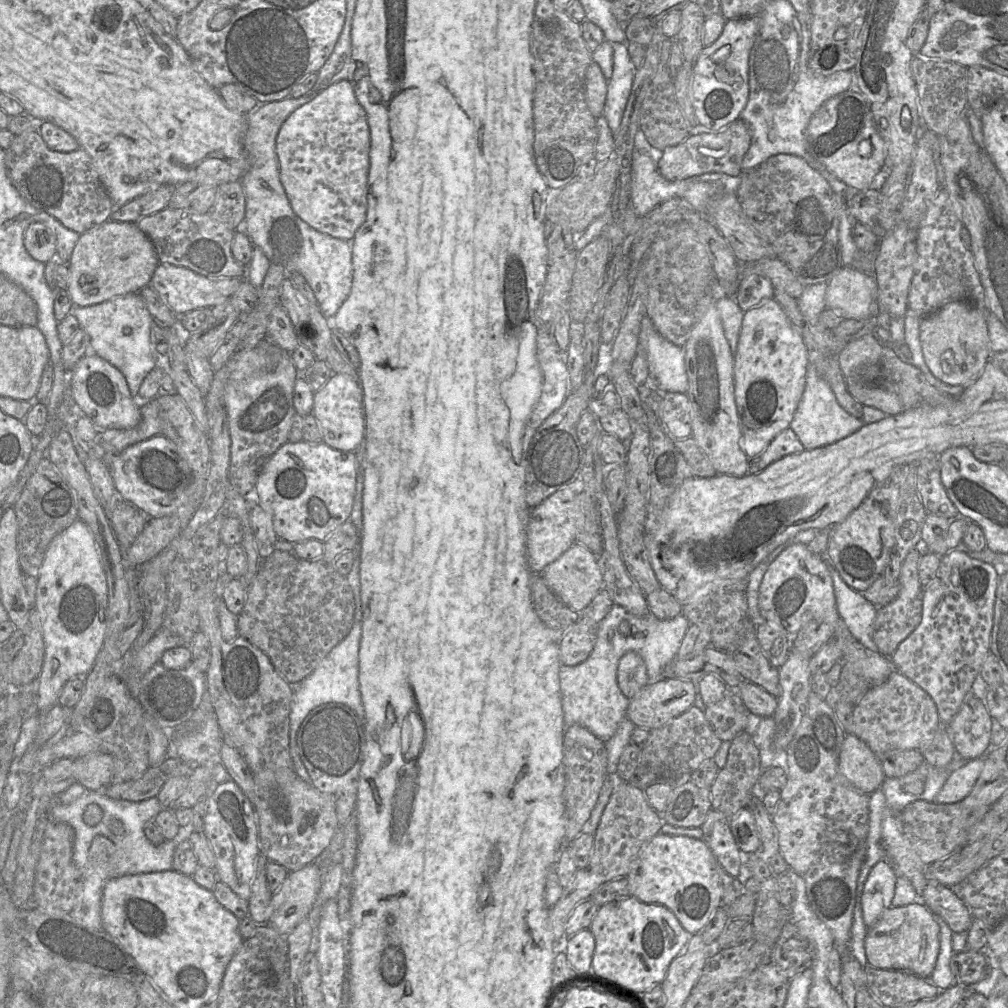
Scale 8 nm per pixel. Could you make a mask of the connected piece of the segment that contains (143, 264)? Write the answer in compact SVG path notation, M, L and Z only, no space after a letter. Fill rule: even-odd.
M112 219L80 235L68 262L67 291L73 306L86 307L114 297L138 293L150 284L159 264L150 239L136 223L117 222Z

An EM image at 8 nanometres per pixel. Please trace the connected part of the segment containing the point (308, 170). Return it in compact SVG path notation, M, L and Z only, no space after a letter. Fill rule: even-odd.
M340 80L321 93L308 103L300 106L282 124L276 138L276 153L280 168L280 181L284 187L290 205L295 214L306 222L313 229L330 235L334 238L351 242L358 228L363 224L367 212L368 195L368 171L369 171L370 131L367 123L366 112L358 102L352 82Z

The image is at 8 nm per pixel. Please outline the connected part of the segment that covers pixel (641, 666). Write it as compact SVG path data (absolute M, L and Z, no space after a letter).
M627 652L619 660L617 682L621 692L632 699L648 684L647 668L637 652Z

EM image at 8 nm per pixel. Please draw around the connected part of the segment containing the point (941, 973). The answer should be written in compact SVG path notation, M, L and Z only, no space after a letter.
M934 914L934 917L940 928L940 949L935 968L928 980L939 990L945 990L955 984L955 978L950 969L950 961L954 956L952 949L953 932L940 916Z

